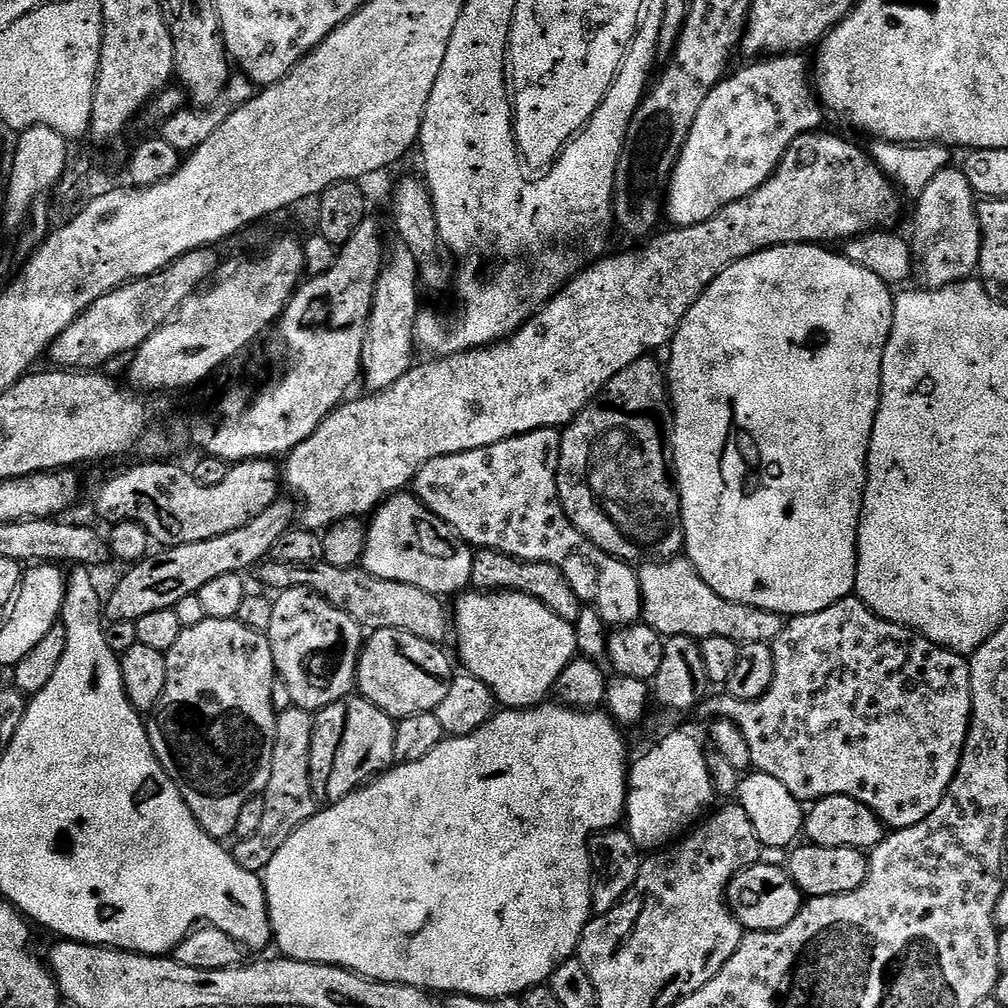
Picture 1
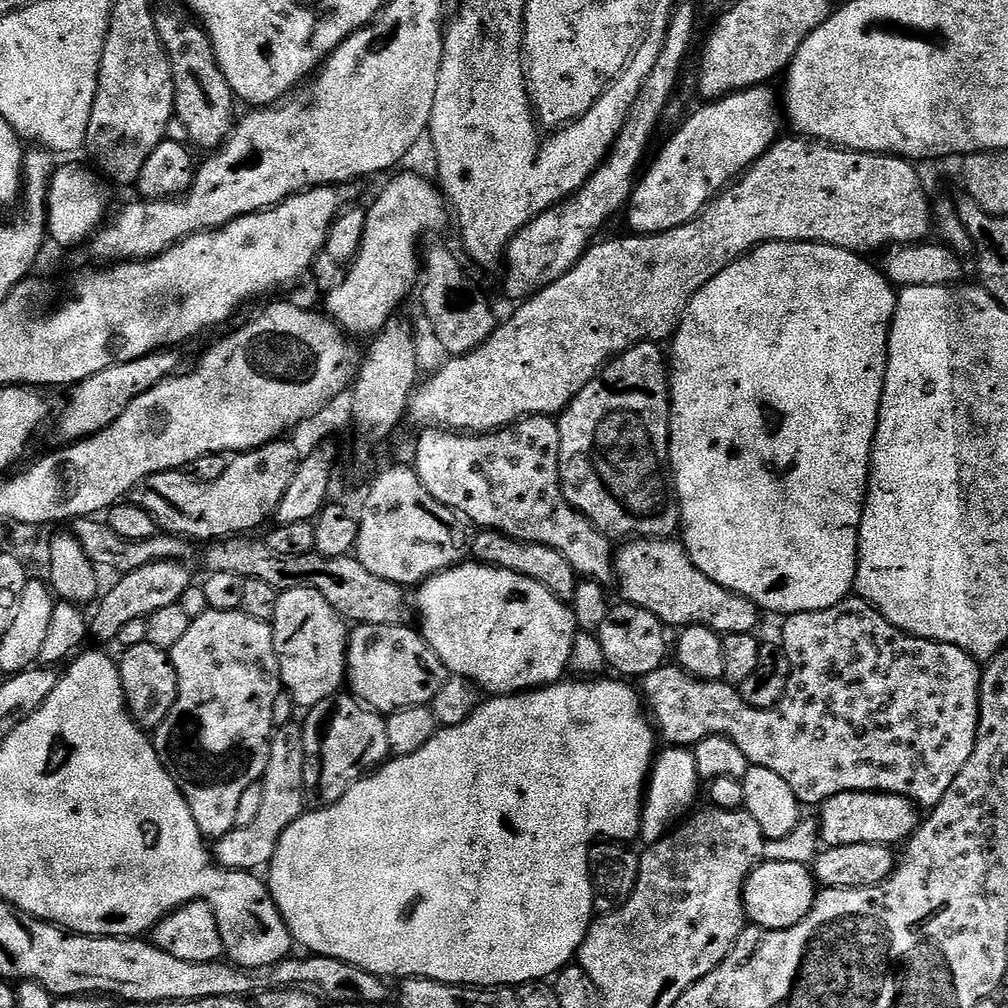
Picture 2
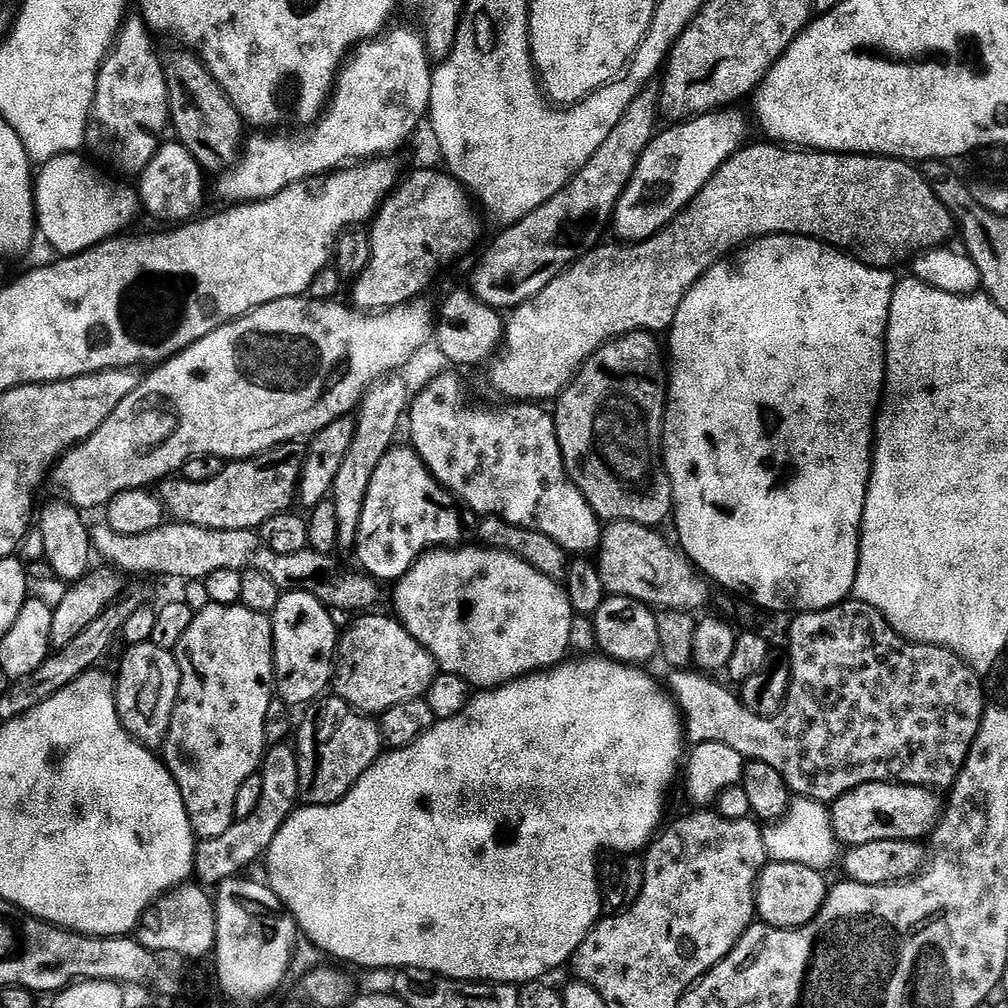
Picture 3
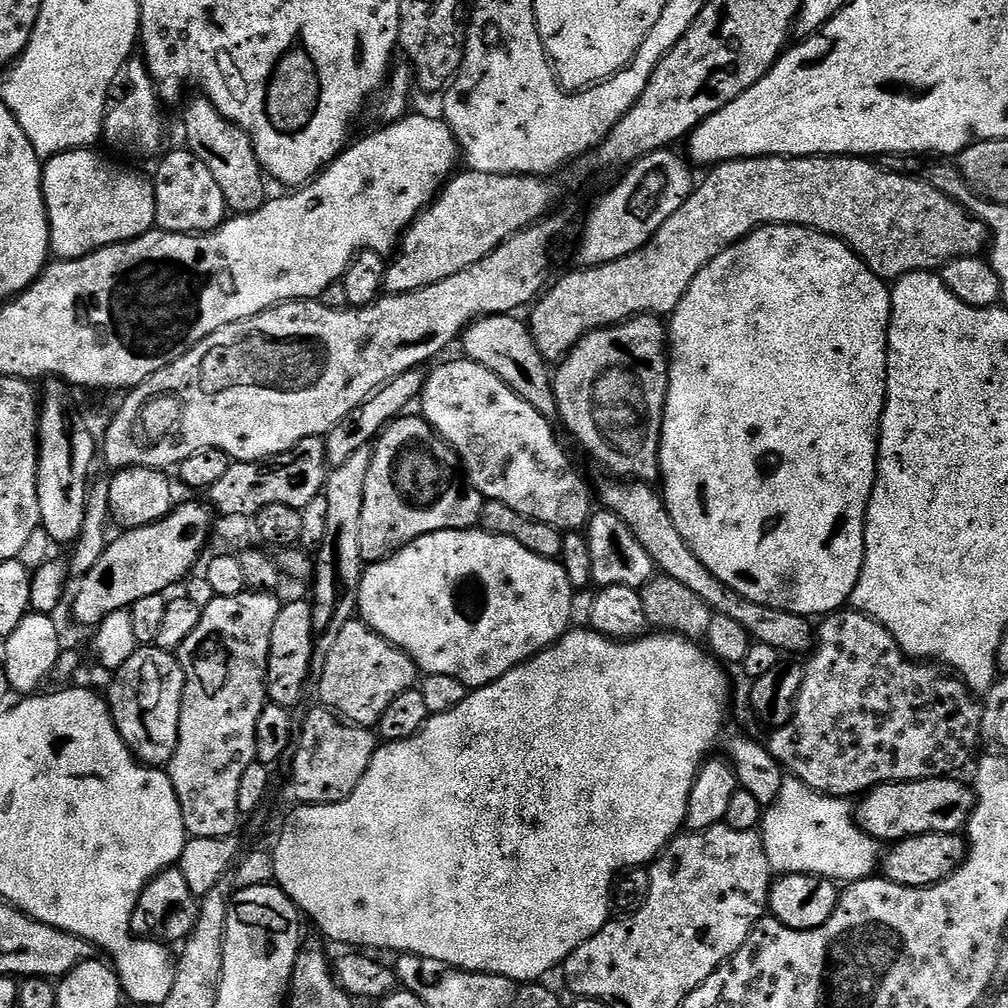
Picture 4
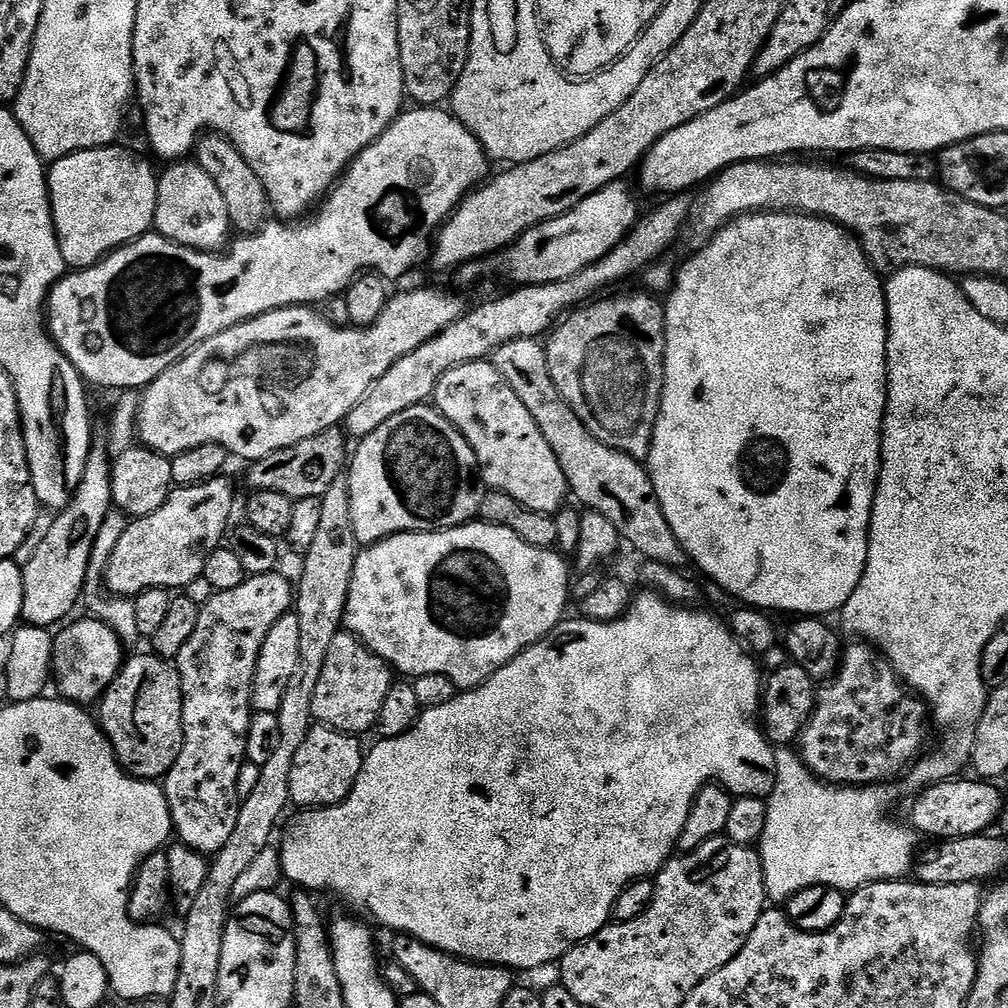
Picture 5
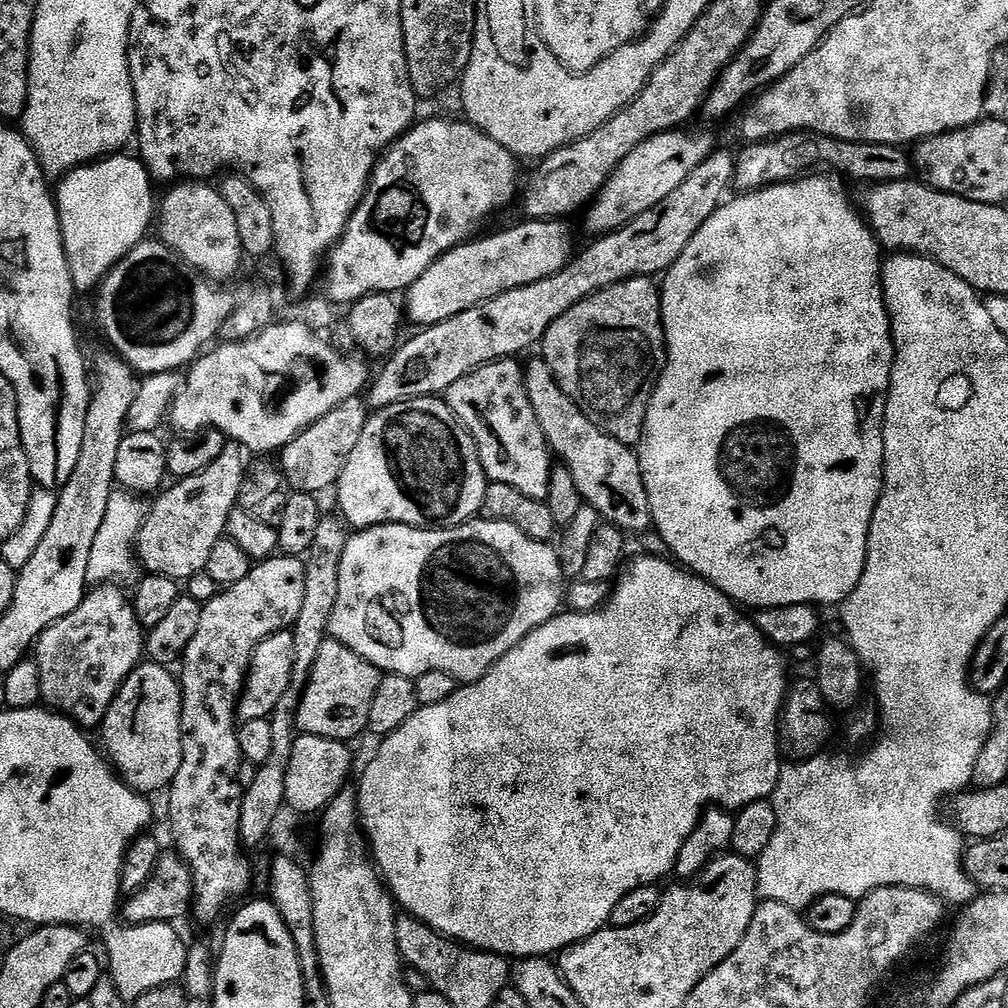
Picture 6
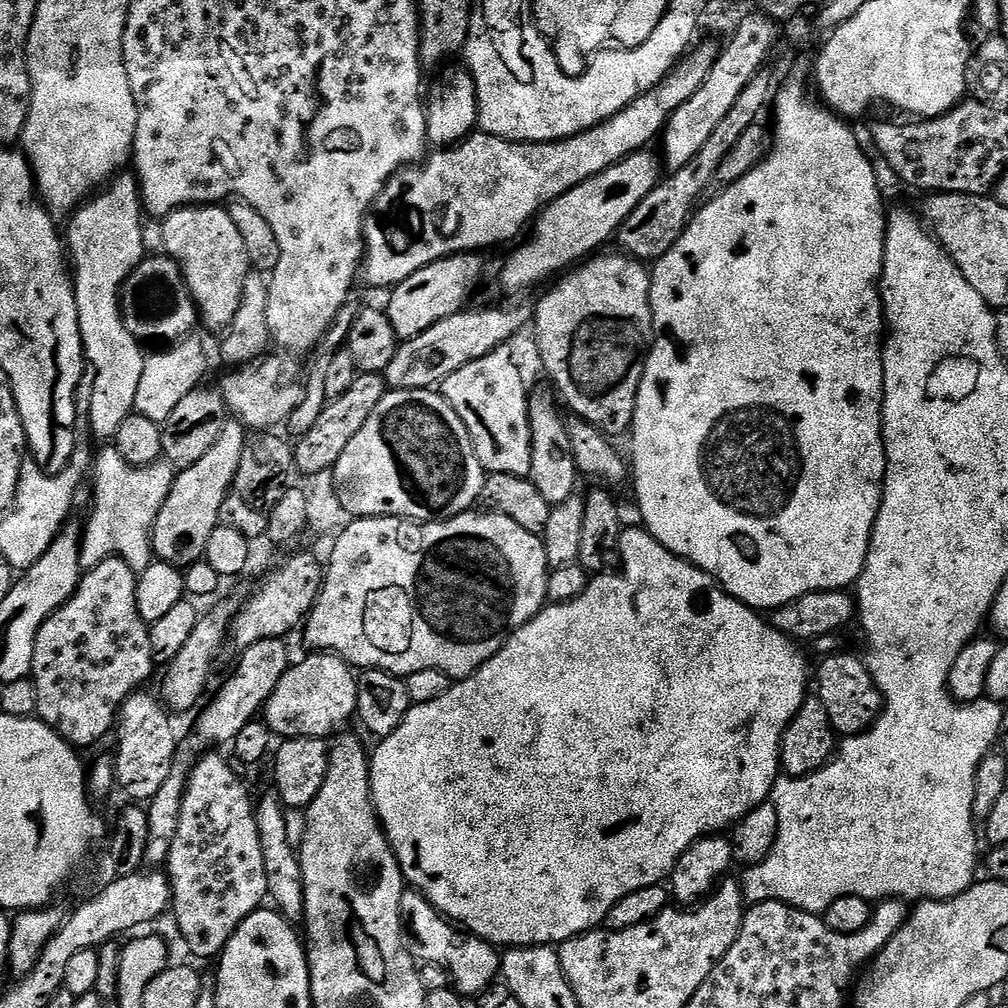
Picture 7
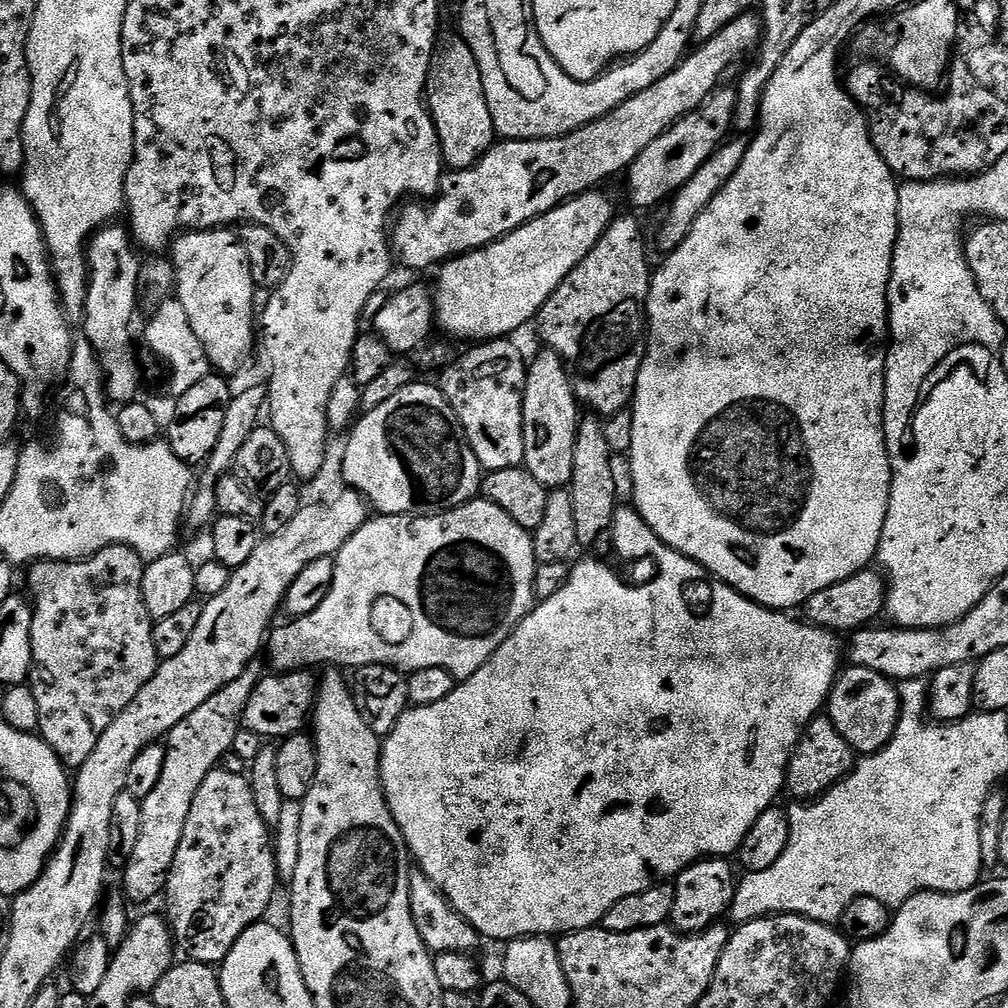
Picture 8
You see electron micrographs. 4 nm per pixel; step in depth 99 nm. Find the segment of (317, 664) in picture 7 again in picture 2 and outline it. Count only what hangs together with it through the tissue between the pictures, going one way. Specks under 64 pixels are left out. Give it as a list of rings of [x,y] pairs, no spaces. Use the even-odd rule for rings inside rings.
[[[357,624],[349,631],[346,684],[351,695],[373,712],[387,714],[410,706],[431,705],[449,675],[446,665],[415,627]]]

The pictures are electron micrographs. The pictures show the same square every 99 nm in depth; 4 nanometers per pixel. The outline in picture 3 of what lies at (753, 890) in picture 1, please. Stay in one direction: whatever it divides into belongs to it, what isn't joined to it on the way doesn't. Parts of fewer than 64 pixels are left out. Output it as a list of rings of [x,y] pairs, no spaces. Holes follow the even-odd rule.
[[[794,862],[764,865],[756,880],[756,914],[763,923],[772,928],[801,928],[813,920],[822,910],[828,897],[829,881],[824,881],[825,873],[818,868],[802,866]]]

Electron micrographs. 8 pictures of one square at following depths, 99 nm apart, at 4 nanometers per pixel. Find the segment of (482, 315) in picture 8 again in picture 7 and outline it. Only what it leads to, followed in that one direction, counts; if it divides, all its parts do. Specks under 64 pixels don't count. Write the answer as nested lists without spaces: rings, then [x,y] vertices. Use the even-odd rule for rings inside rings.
[[[645,150],[635,152],[633,156],[610,166],[602,174],[559,196],[539,213],[535,221],[536,237],[526,241],[505,262],[504,269],[500,272],[501,286],[508,292],[520,292],[523,288],[532,288],[535,284],[550,279],[551,276],[559,277],[565,270],[579,265],[583,256],[591,257],[595,248],[602,247],[611,236],[613,239],[619,233],[626,218],[634,214],[637,206],[654,191],[661,179],[661,157],[657,153],[655,156],[652,150]]]

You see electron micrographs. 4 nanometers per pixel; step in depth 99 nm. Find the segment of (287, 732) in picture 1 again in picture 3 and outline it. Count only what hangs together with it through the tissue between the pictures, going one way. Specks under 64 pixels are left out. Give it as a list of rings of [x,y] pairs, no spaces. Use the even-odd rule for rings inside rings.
[[[291,743],[271,745],[264,753],[264,761],[260,764],[259,774],[262,778],[262,798],[258,801],[258,806],[254,812],[245,820],[237,820],[218,838],[200,840],[196,845],[196,858],[194,861],[194,876],[201,885],[219,886],[225,884],[227,880],[239,877],[243,868],[248,868],[256,859],[263,857],[269,846],[274,842],[278,830],[290,819],[292,813],[296,811],[301,803],[300,787],[298,786],[298,758],[296,757],[295,747]]]

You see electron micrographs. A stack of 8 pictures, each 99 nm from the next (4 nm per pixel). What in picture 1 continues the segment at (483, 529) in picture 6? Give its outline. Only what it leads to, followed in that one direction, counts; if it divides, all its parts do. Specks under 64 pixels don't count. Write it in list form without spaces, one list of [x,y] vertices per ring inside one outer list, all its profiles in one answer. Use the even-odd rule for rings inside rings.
[[[468,590],[456,602],[456,608],[454,604],[454,641],[456,640],[456,648],[460,651],[460,660],[464,663],[463,671],[469,676],[478,678],[478,682],[486,682],[486,686],[490,686],[490,690],[496,695],[497,705],[503,706],[505,709],[535,708],[536,705],[545,703],[553,695],[558,682],[558,674],[562,674],[562,670],[566,670],[568,663],[575,660],[578,655],[575,627],[567,624],[562,618],[558,618],[558,614],[554,614],[554,610],[542,606],[542,602],[538,602],[521,592],[477,592]]]

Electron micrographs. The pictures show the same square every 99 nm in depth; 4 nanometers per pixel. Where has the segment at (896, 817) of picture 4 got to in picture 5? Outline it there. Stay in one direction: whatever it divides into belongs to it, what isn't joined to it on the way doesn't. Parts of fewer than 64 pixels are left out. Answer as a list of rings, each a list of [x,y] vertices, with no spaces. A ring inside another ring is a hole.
[[[979,778],[964,779],[944,780],[941,784],[933,784],[932,787],[923,789],[917,795],[920,797],[912,804],[910,824],[921,837],[937,836],[937,841],[943,842],[979,836],[991,829],[988,827],[999,818],[1000,811],[1004,808],[1004,800],[996,789],[997,785]]]

